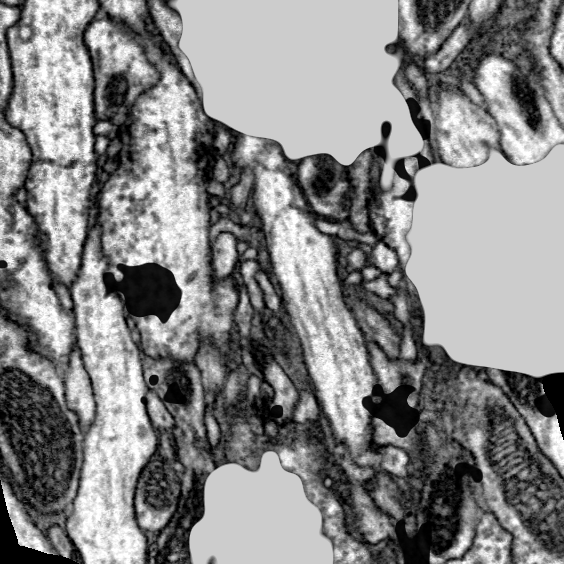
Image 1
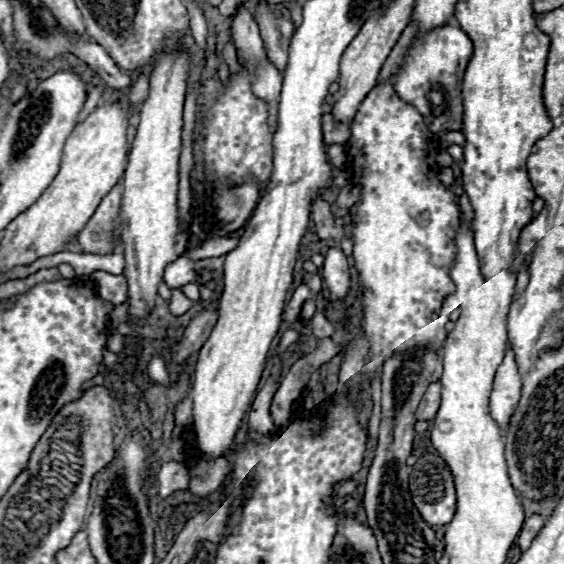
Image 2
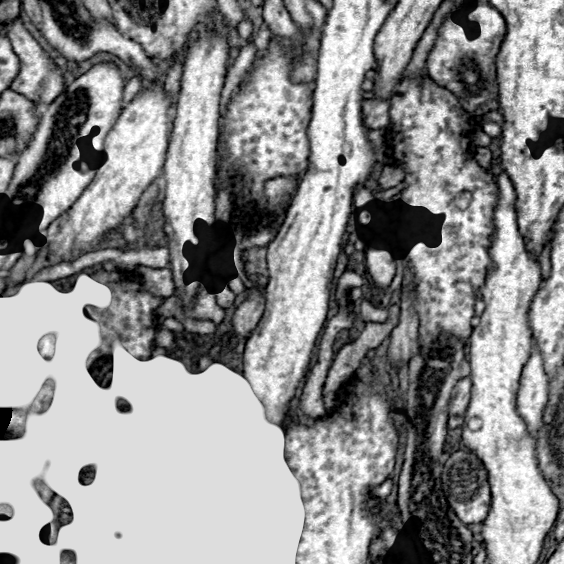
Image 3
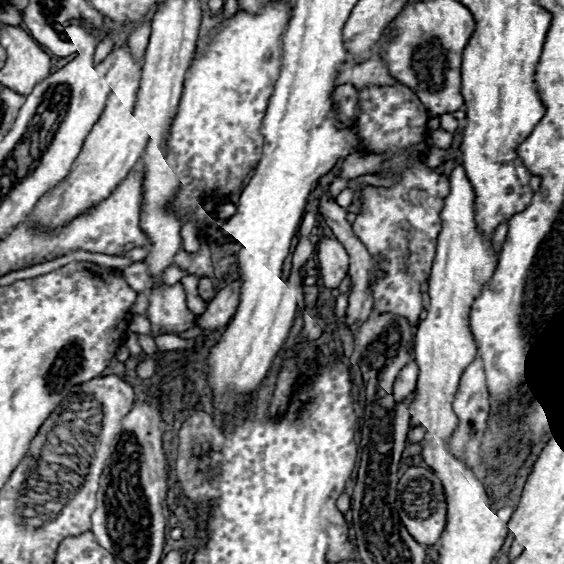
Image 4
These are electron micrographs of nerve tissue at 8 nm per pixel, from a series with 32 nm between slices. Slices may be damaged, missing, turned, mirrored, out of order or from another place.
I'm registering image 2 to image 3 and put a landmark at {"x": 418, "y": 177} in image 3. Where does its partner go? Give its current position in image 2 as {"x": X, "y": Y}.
{"x": 378, "y": 194}

